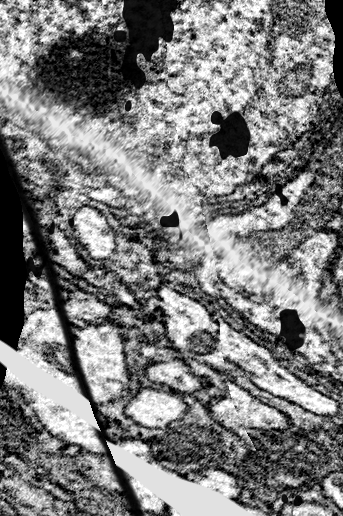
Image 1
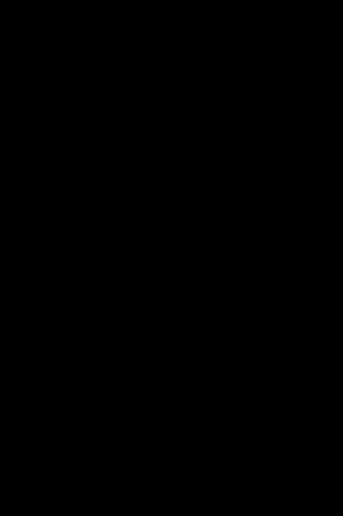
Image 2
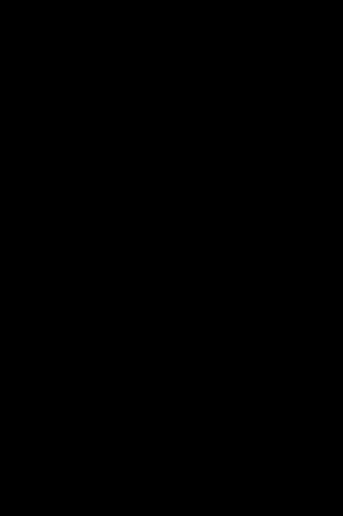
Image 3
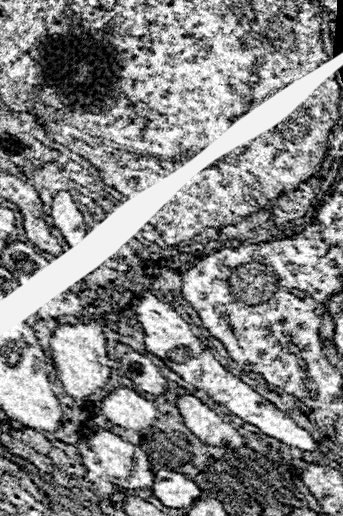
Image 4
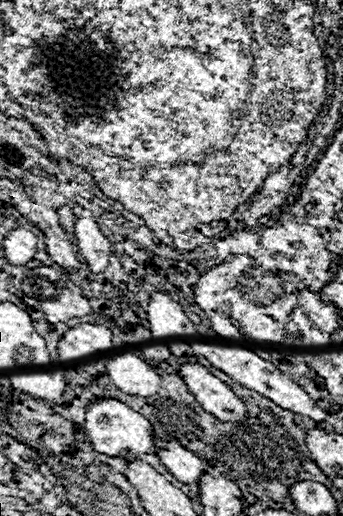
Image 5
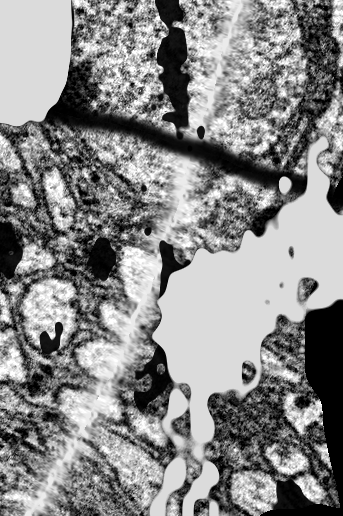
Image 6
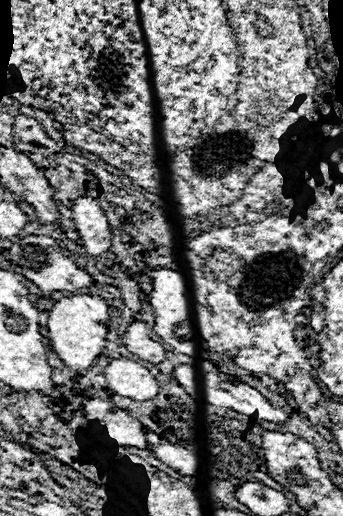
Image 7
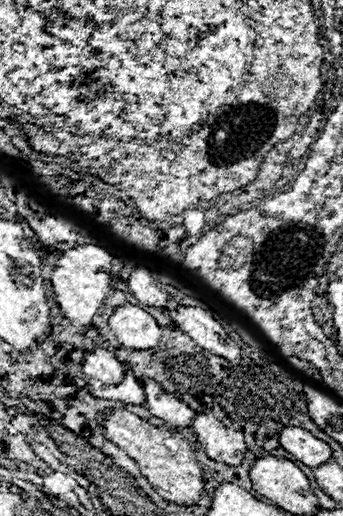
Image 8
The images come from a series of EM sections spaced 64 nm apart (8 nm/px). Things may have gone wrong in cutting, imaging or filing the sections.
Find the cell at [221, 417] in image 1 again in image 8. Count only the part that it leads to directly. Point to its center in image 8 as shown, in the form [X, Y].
[207, 332]

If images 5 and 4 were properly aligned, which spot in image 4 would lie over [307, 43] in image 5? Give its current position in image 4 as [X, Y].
[311, 47]

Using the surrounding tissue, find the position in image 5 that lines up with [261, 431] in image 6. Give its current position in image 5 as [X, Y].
[280, 467]

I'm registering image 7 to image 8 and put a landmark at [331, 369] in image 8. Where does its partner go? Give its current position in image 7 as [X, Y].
[304, 393]

